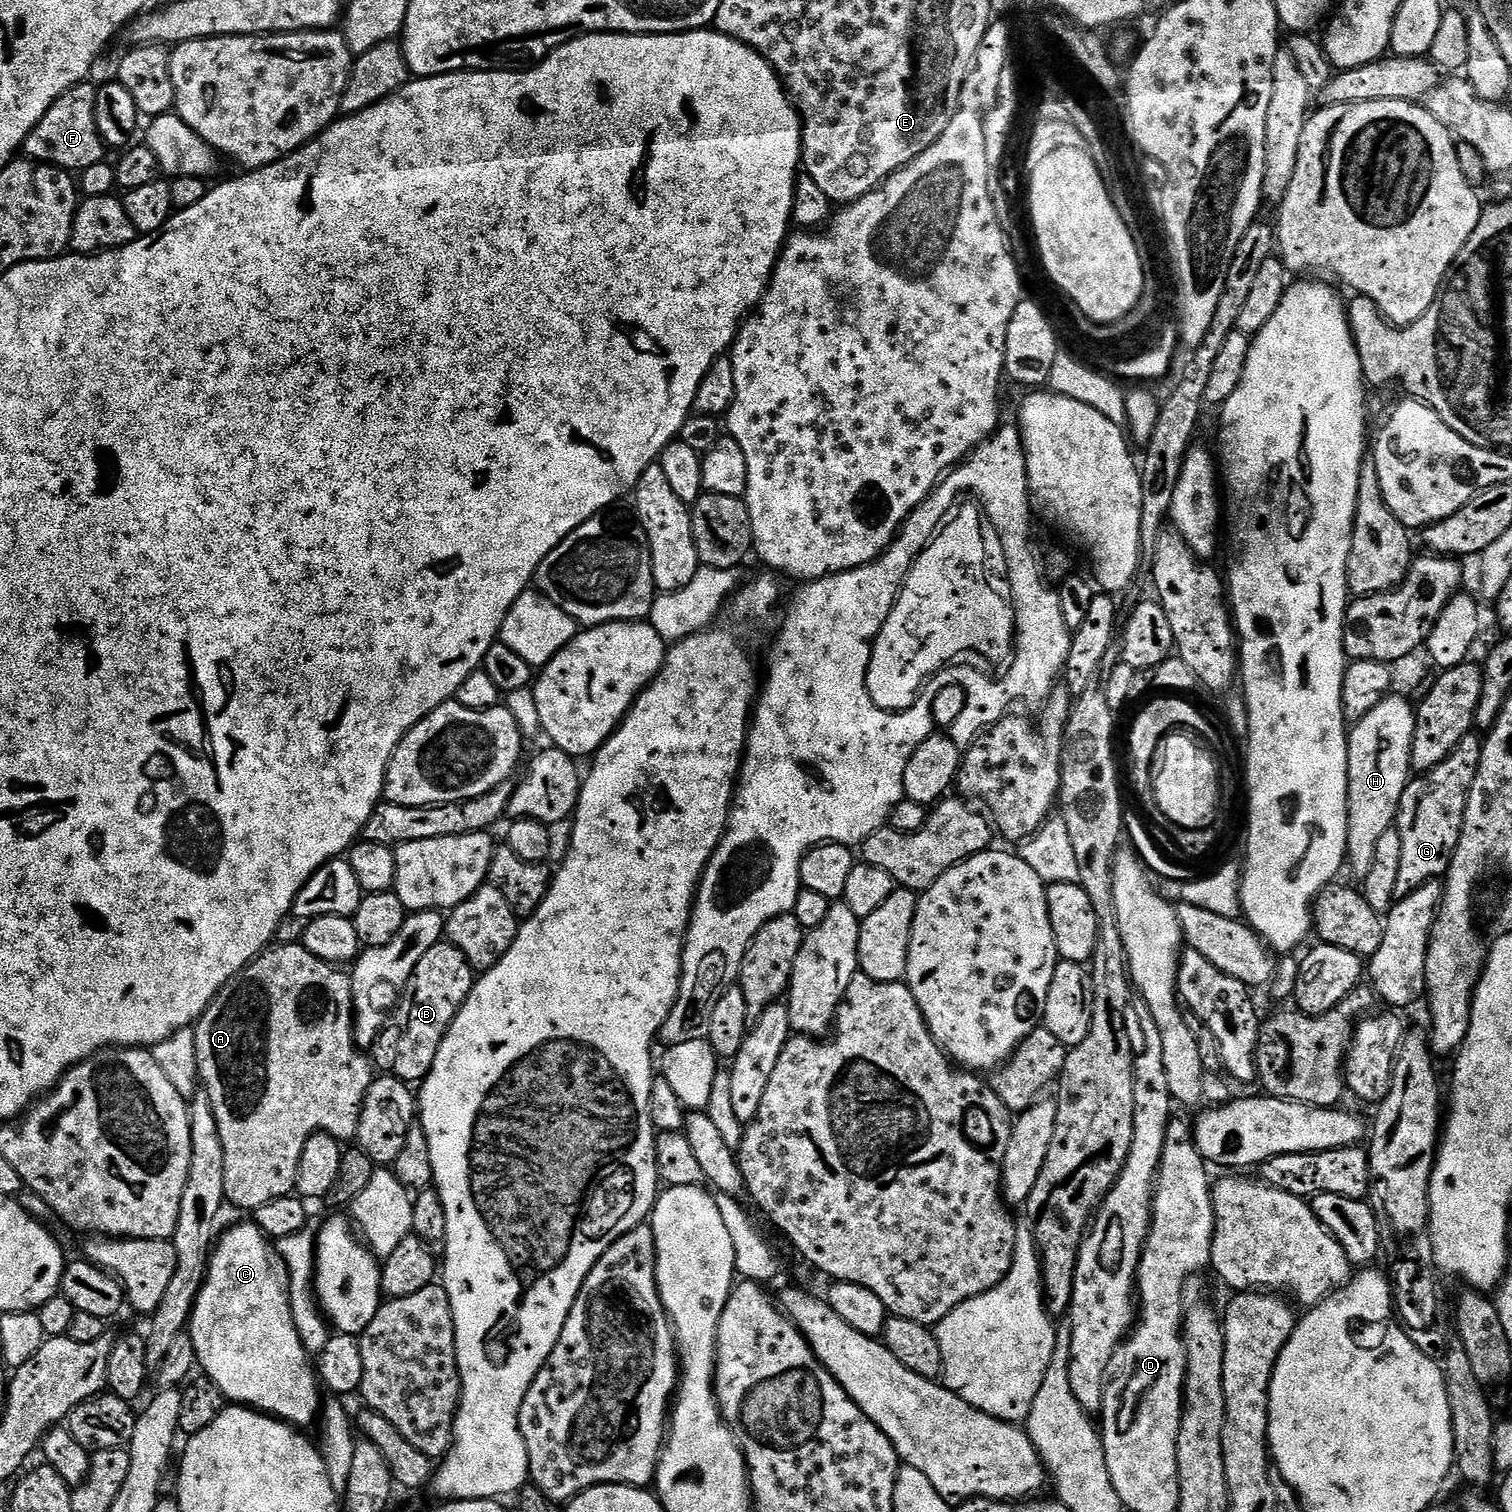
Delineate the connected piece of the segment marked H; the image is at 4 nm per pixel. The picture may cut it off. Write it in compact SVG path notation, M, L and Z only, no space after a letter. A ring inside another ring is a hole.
M1389 694L1365 717L1351 725L1348 734L1348 817L1346 818L1347 867L1352 867L1356 880L1362 882L1370 874L1378 841L1393 828L1402 802L1402 794L1413 775L1412 743L1416 729L1416 709L1411 699Z

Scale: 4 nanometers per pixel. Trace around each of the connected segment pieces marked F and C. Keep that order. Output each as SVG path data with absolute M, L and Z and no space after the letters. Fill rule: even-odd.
M88 82L75 84L50 106L50 110L46 110L42 122L38 122L24 140L22 152L27 159L35 160L37 164L55 164L73 174L84 172L86 166L105 163L106 145L96 125L94 88L90 85Z
M254 1222L248 1224L236 1224L228 1233L219 1237L218 1243L213 1247L208 1262L208 1273L204 1275L204 1285L200 1287L200 1293L196 1299L196 1305L192 1307L192 1317L188 1320L186 1335L193 1340L192 1345L196 1351L196 1362L201 1372L207 1379L218 1386L218 1390L224 1395L225 1401L231 1402L236 1406L247 1406L255 1408L256 1411L265 1413L269 1416L276 1417L277 1420L283 1420L285 1424L295 1426L300 1430L308 1430L312 1423L317 1423L318 1417L322 1412L322 1385L318 1379L318 1373L314 1367L313 1357L302 1346L302 1338L298 1338L298 1330L294 1326L294 1316L290 1310L290 1298L288 1297L288 1278L284 1271L284 1263L281 1260L277 1249L273 1247L267 1236L262 1234L262 1230ZM224 1328L224 1340L216 1340L212 1348L216 1351L216 1356L210 1349L204 1348L204 1344L199 1340L200 1332L209 1332L210 1335L216 1336Z

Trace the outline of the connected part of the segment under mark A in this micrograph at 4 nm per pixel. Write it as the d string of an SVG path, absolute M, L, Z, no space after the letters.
M273 943L271 946L265 948L260 955L254 957L252 961L250 961L250 963L212 999L210 1006L200 1015L200 1019L196 1021L194 1027L196 1029L196 1041L198 1042L198 1070L200 1071L202 1091L210 1098L210 1106L214 1110L214 1118L218 1121L218 1135L222 1137L222 1155L226 1158L226 1186L224 1187L224 1198L231 1207L233 1204L234 1207L245 1208L248 1214L252 1214L255 1213L258 1206L266 1206L266 1202L274 1202L274 1198L293 1195L296 1191L295 1175L298 1174L299 1158L302 1156L303 1147L307 1140L316 1132L325 1132L341 1142L347 1142L347 1140L349 1140L348 1142L355 1141L356 1131L358 1130L358 1118L362 1110L362 1102L366 1098L366 1090L372 1085L374 1079L374 1065L371 1059L369 1059L361 1049L356 1047L356 1039L352 1033L352 977L343 967L331 964L322 958L318 958L314 954L310 954L310 950L306 950L303 943Z

